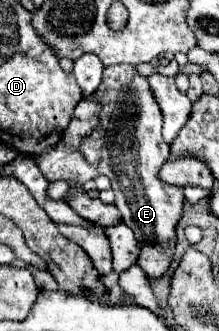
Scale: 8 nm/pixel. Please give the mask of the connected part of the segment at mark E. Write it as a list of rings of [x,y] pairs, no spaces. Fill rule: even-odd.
[[[134,76],[134,80],[120,90],[110,122],[110,136],[104,142],[98,168],[92,168],[82,154],[68,154],[68,150],[62,146],[48,150],[48,154],[36,158],[36,162],[50,182],[68,180],[68,174],[76,174],[80,182],[88,182],[98,174],[108,176],[116,194],[116,206],[122,212],[122,220],[140,242],[142,252],[138,266],[150,278],[158,278],[168,270],[170,264],[170,254],[176,242],[174,226],[182,214],[184,194],[180,186],[168,186],[156,178],[160,166],[168,160],[170,146],[162,138],[162,114],[148,90],[148,80],[144,76]]]

